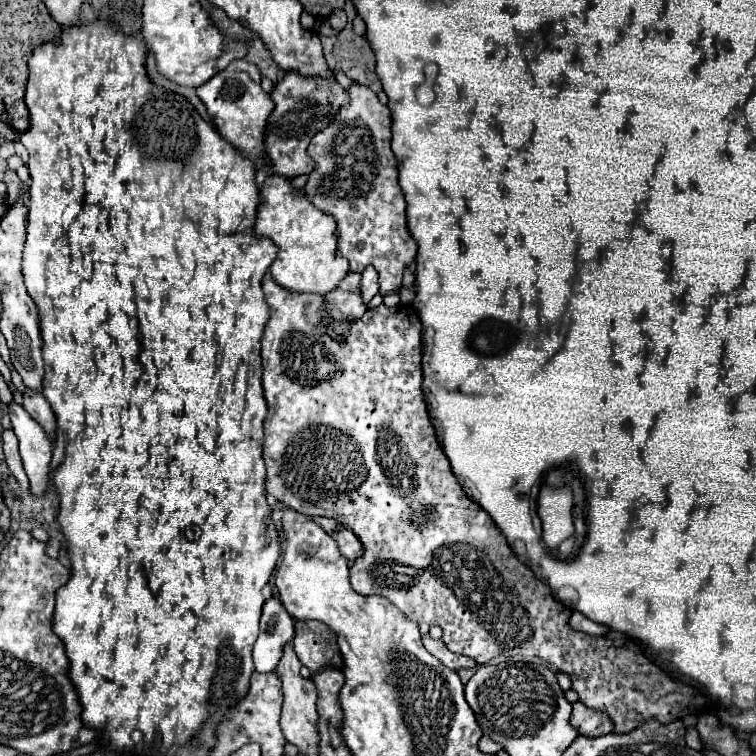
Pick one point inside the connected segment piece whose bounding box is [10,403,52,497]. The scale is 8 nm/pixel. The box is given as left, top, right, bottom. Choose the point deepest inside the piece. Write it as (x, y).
(35, 448)

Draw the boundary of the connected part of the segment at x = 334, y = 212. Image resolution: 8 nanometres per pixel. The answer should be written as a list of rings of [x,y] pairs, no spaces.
[[[354,83],[348,91],[350,105],[342,107],[336,121],[320,131],[308,147],[308,155],[316,161],[316,169],[310,173],[304,193],[318,209],[336,219],[338,251],[350,261],[350,271],[364,271],[366,265],[374,265],[380,273],[380,293],[386,295],[402,285],[404,267],[414,261],[418,247],[406,225],[406,201],[398,183],[398,161],[390,149],[392,113],[368,87]]]

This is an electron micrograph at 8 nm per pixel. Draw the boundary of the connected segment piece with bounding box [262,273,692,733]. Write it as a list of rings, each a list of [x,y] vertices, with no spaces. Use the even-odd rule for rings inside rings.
[[[270,273],[264,275],[262,279],[262,289],[266,295],[266,301],[270,305],[270,319],[262,337],[262,367],[264,367],[264,397],[268,401],[268,415],[264,421],[264,431],[266,431],[266,441],[264,441],[264,461],[266,461],[266,491],[276,497],[280,503],[284,503],[286,507],[316,517],[332,517],[338,519],[340,523],[344,523],[348,529],[354,531],[354,535],[362,541],[364,545],[364,555],[360,559],[354,561],[354,565],[350,567],[350,583],[354,587],[356,593],[360,595],[382,595],[386,597],[392,605],[396,605],[408,619],[414,619],[416,623],[430,623],[430,625],[438,625],[444,631],[444,641],[448,645],[450,651],[458,653],[458,655],[466,655],[472,657],[474,661],[478,661],[480,665],[488,663],[490,659],[498,657],[498,655],[508,655],[512,651],[520,653],[520,655],[536,655],[542,657],[544,661],[554,663],[560,671],[568,673],[572,677],[572,689],[580,695],[580,701],[592,709],[602,709],[604,713],[610,715],[610,719],[616,725],[616,733],[628,733],[634,727],[638,727],[642,721],[646,719],[658,719],[660,723],[670,723],[674,719],[680,719],[684,715],[692,713],[692,685],[686,685],[682,681],[672,679],[662,667],[656,667],[656,663],[646,655],[644,647],[638,641],[630,641],[630,639],[608,639],[608,637],[594,637],[594,635],[586,635],[582,631],[574,631],[568,625],[568,619],[572,615],[570,607],[558,599],[554,599],[550,587],[546,583],[542,583],[522,561],[516,559],[516,555],[512,553],[512,549],[506,543],[506,537],[502,535],[502,531],[494,525],[494,521],[490,519],[490,515],[474,501],[470,501],[458,479],[454,477],[448,457],[444,455],[438,437],[436,437],[436,429],[432,427],[430,415],[428,415],[428,407],[424,403],[424,393],[422,393],[422,367],[420,367],[420,359],[422,359],[422,325],[420,319],[414,311],[412,305],[398,305],[398,307],[386,307],[384,303],[376,309],[368,309],[360,319],[352,321],[344,341],[336,341],[332,339],[324,325],[322,319],[326,317],[326,303],[324,303],[324,295],[314,295],[314,293],[294,293],[288,291],[284,287],[280,287]]]

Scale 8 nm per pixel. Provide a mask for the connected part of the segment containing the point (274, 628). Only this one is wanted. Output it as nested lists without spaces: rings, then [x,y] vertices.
[[[270,597],[264,601],[262,619],[260,619],[260,635],[254,645],[254,667],[260,673],[274,671],[282,657],[282,649],[296,635],[292,615],[280,603],[278,597]]]

